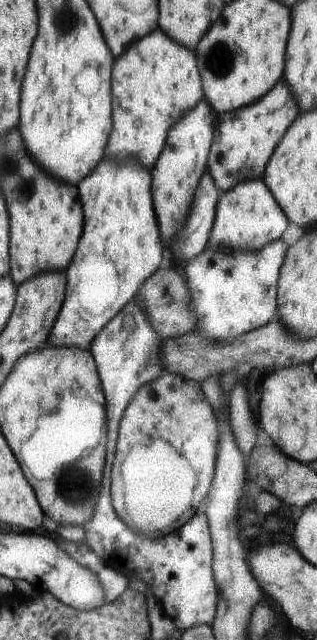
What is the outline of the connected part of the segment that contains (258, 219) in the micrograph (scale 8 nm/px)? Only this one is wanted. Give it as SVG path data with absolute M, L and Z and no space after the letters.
M263 178L239 182L233 189L221 192L216 207L216 218L207 247L222 243L233 249L249 249L256 251L260 247L275 240L289 226L285 212L277 203L275 196L267 187Z

